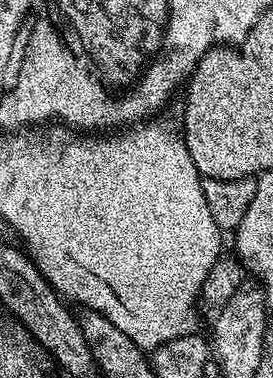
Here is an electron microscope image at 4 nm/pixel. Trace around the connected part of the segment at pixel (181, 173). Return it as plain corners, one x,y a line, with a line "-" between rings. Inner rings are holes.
152,116
146,120
140,120
134,124
128,125
126,128
120,129
118,132
107,132
104,138
95,138
99,136
75,136
79,138
71,138
66,142
64,135
59,132
52,133
50,137
57,144
56,146
47,146
47,154
39,154
37,164
39,166
39,174
35,177
37,180
37,189
39,189
39,198
36,202
27,202
29,208
29,216
27,217
27,223
29,224
29,233
31,238
26,245
35,249
35,253
30,253
30,259
34,262
40,273
46,276
53,276
53,285
55,290
58,291
64,299
75,297
81,305
87,306
83,308
90,308
94,313
100,314
101,317
109,319
110,322
117,328
121,328
125,332
125,336
129,336
129,340
133,340
133,344
140,351
150,352
156,350
159,345
169,340
175,340
186,334
196,333
197,327
195,327
195,304
200,301
200,294
202,292
202,282
209,275
210,269
221,257
221,250
219,250
219,238
221,238
221,231
217,228
217,224
213,220
212,214
209,212
209,204
205,204
205,192
203,191
203,178
197,172
197,164
193,164
193,156
189,156
189,148
187,142
183,139
183,131
178,121
170,122
167,118
159,118
163,116

